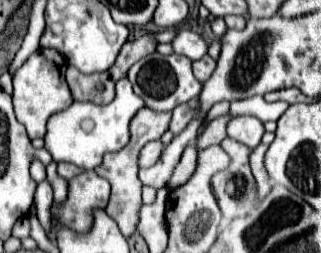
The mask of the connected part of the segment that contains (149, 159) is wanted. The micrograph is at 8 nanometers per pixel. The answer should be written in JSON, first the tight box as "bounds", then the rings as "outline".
{"bounds":[138,140,162,168],"outline":[[[154,140],[154,142],[148,142],[142,150],[140,150],[140,154],[138,154],[138,168],[148,168],[148,166],[152,166],[156,160],[158,160],[158,154],[162,154],[162,144],[158,142],[158,140]]]}

